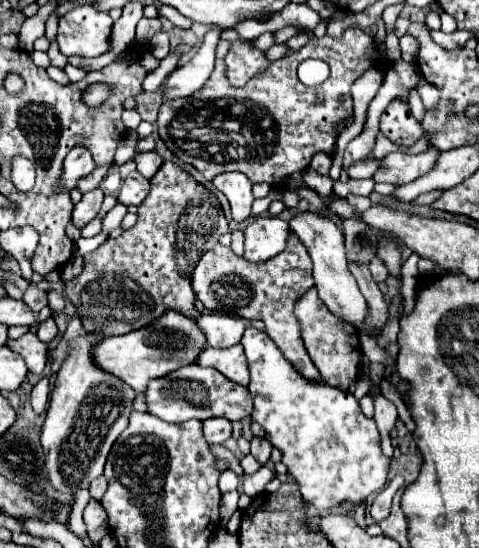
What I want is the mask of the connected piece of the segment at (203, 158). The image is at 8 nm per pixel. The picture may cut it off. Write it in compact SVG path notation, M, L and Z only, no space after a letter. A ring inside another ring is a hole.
M348 28L344 32L344 38L340 40L334 40L330 36L324 38L312 36L302 50L290 52L282 60L272 62L272 70L268 70L268 74L260 74L260 78L252 78L252 82L248 82L242 88L234 88L228 84L226 64L224 60L216 60L216 68L202 90L180 100L162 102L156 120L158 134L168 146L168 150L172 150L174 156L178 156L178 160L192 164L198 172L202 172L206 180L212 180L220 172L236 170L236 172L244 172L252 182L268 182L272 186L282 186L286 176L302 172L310 166L312 154L320 150L330 152L336 146L338 126L354 116L352 94L350 94L352 82L358 80L370 68L376 70L388 68L388 62L382 64L382 60L374 60L374 52L376 52L374 38L360 28ZM306 58L320 58L328 62L330 66L328 82L316 88L308 88L298 80L296 68Z

